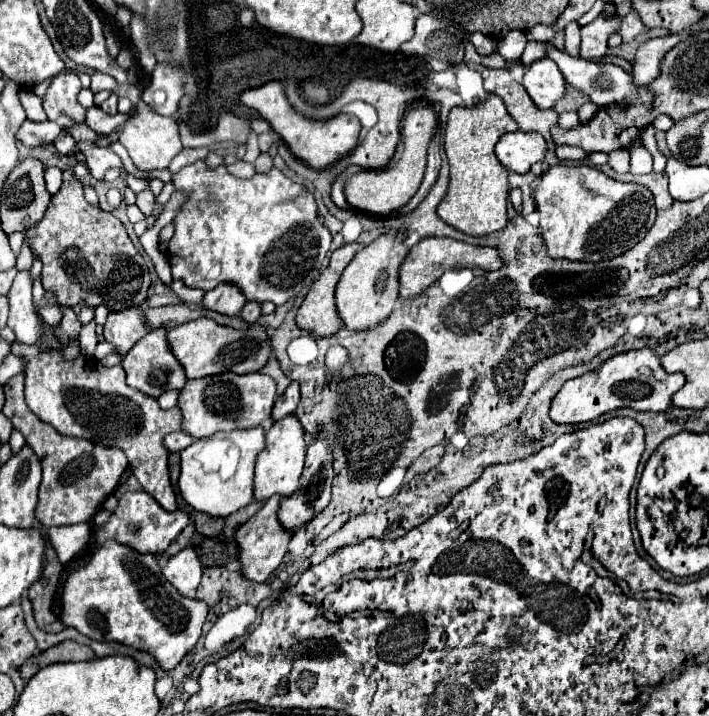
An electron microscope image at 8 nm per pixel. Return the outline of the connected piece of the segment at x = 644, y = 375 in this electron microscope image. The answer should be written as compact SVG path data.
M651 348L631 350L609 358L601 370L587 372L581 378L569 380L559 390L555 402L551 402L551 420L557 424L581 424L599 418L617 408L635 410L669 410L673 408L671 396L685 384L685 374L669 374L661 366L661 356Z

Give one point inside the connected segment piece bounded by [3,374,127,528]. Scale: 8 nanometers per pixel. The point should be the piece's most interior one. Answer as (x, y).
(78, 475)

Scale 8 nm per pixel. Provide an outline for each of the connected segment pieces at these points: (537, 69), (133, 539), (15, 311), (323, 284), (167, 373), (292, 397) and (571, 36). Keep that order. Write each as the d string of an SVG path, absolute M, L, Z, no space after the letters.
M543 58L525 68L523 86L535 106L539 110L547 110L553 108L555 102L565 96L567 82L557 64L549 58Z
M145 490L125 492L119 498L119 506L111 514L111 518L99 530L95 530L95 542L101 546L105 540L113 538L119 544L125 544L141 554L161 554L187 524L189 524L189 516L183 510L175 510L175 512L163 510L155 502L155 498L151 498L151 494L147 494Z
M17 272L17 278L7 294L9 298L9 326L23 344L35 344L43 338L43 324L35 314L31 298L31 276L29 272Z
M345 244L337 248L329 260L329 266L321 272L321 276L309 288L299 312L297 312L297 326L301 330L313 332L315 336L333 336L343 328L335 310L335 286L341 278L345 266L357 254L359 244Z
M151 330L147 336L143 336L127 356L123 356L121 362L125 374L127 374L127 384L151 398L159 398L163 390L181 390L183 384L187 382L183 368L179 362L175 362L171 350L167 350L167 330Z
M291 382L287 386L285 394L275 400L275 406L273 406L273 412L271 412L271 420L277 422L277 420L293 414L297 404L299 404L299 382Z
M569 22L567 26L565 26L565 50L567 50L567 54L571 54L571 56L577 56L579 52L575 52L575 42L579 44L579 24L577 22Z

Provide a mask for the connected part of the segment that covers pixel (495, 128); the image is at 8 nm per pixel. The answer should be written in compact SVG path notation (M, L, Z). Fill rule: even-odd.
M491 96L487 102L479 102L473 108L453 108L449 114L447 130L445 130L445 152L451 166L451 180L445 198L437 206L439 218L471 236L487 236L493 232L499 232L507 226L507 196L509 196L509 182L507 182L507 168L501 166L501 162L495 156L495 144L497 140L507 134L515 132L517 122L509 116L505 104L501 98Z

